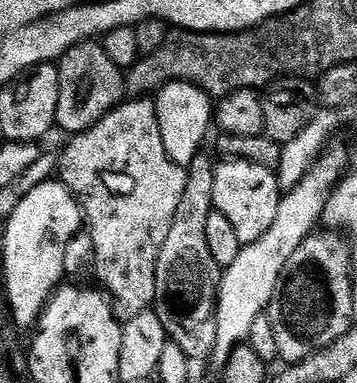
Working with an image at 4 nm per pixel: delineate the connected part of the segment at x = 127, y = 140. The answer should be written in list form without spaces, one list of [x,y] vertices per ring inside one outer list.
[[[127,106],[124,107],[125,118],[121,118],[120,109],[112,110],[97,122],[97,130],[72,135],[68,139],[69,147],[59,154],[60,181],[80,201],[87,226],[89,222],[89,234],[93,237],[93,270],[101,281],[100,289],[111,299],[113,313],[122,324],[130,322],[155,303],[153,273],[159,264],[159,252],[163,252],[167,232],[171,232],[175,208],[179,208],[189,175],[186,167],[175,164],[171,156],[167,156],[157,118],[152,113],[145,114],[141,106]]]

